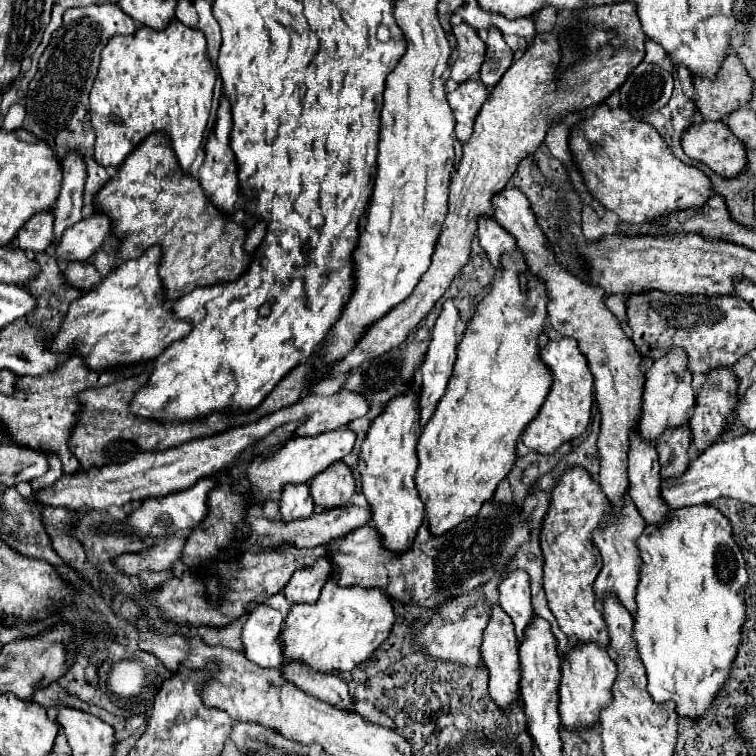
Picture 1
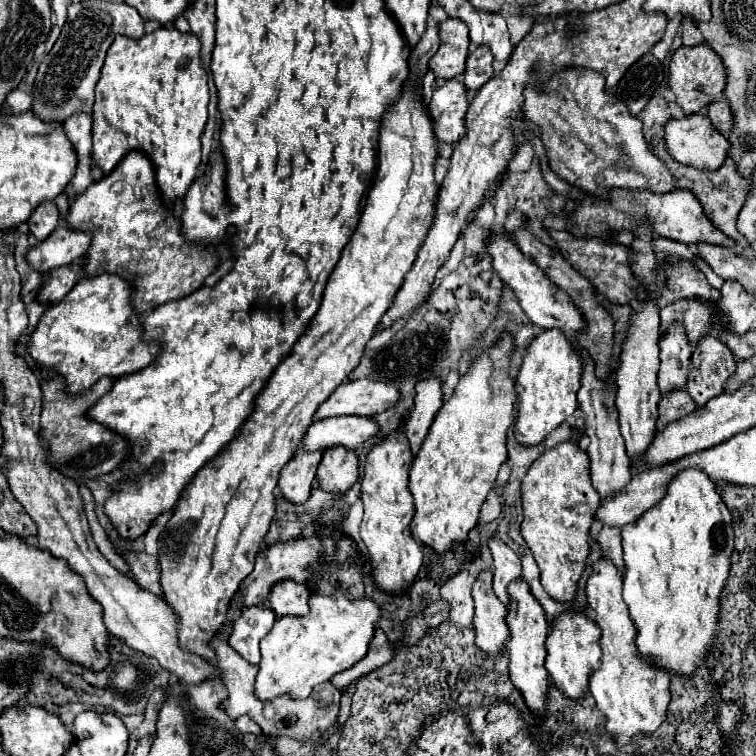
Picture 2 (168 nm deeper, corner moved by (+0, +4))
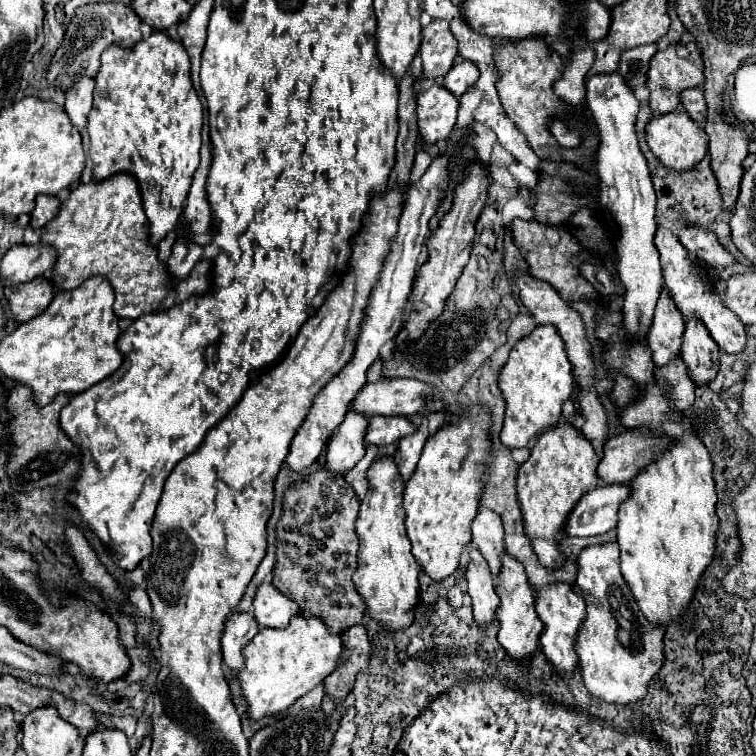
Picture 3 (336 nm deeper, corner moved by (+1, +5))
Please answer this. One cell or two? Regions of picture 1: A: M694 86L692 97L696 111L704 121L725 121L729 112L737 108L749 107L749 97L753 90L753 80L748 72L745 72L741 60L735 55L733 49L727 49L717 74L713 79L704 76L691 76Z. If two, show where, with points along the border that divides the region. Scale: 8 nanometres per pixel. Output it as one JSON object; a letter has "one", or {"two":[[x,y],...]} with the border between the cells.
{"A":"one"}

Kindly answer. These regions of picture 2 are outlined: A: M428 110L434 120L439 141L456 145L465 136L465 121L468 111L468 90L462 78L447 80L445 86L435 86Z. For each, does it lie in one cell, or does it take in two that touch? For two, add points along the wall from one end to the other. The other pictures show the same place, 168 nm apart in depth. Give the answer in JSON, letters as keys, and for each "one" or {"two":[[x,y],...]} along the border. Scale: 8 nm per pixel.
{"A":"one"}

